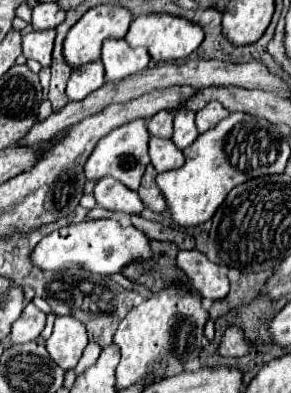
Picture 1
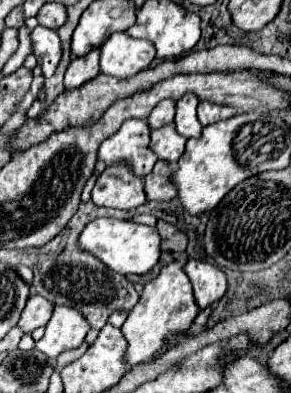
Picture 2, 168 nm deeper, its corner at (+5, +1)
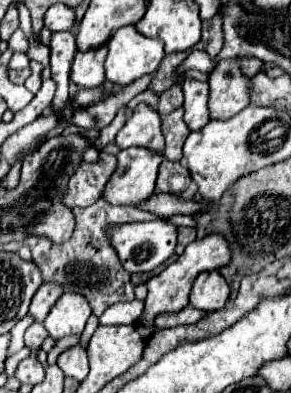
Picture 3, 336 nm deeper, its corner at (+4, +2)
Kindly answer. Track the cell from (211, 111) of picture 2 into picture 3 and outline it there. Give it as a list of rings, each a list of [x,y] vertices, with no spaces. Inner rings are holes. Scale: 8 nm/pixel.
[[[222,59],[210,73],[210,117],[228,119],[250,105],[252,81],[242,75],[236,59]]]

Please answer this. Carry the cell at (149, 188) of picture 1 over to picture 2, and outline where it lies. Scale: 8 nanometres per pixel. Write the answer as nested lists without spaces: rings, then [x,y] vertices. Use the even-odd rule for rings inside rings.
[[[157,160],[153,166],[153,172],[143,178],[143,188],[147,194],[147,200],[157,200],[157,202],[169,202],[177,196],[177,190],[169,184],[169,172],[171,166],[163,160]]]

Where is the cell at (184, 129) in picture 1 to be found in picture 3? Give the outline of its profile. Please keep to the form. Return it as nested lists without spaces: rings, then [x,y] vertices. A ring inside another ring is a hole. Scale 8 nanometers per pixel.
[[[186,79],[184,89],[184,121],[192,131],[204,127],[210,121],[208,111],[208,83],[198,83],[196,79]]]

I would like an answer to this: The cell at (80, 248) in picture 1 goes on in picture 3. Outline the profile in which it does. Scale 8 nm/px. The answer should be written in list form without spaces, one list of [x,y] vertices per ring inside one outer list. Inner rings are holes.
[[[162,219],[148,221],[148,223],[128,223],[128,225],[122,225],[110,231],[112,245],[118,251],[120,261],[128,273],[144,273],[144,271],[152,271],[154,267],[162,265],[168,257],[174,255],[176,237],[178,237],[176,225],[162,221]]]

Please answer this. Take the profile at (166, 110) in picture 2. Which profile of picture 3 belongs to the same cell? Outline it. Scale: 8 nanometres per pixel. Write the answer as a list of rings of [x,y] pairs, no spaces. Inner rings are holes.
[[[172,85],[170,89],[166,89],[160,99],[158,99],[158,113],[162,117],[166,117],[170,111],[174,111],[176,107],[180,107],[184,103],[184,97],[182,97],[182,87],[180,85]]]

